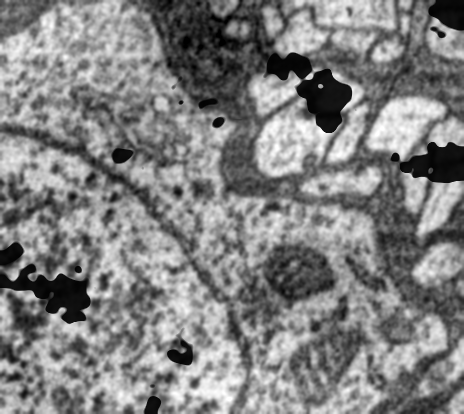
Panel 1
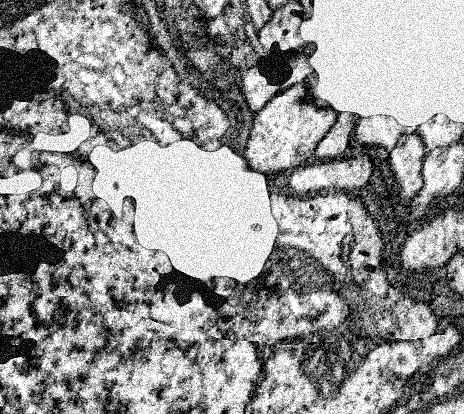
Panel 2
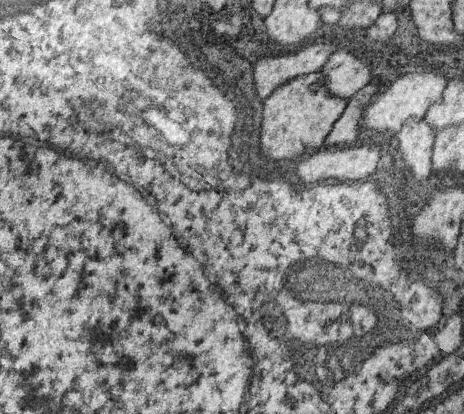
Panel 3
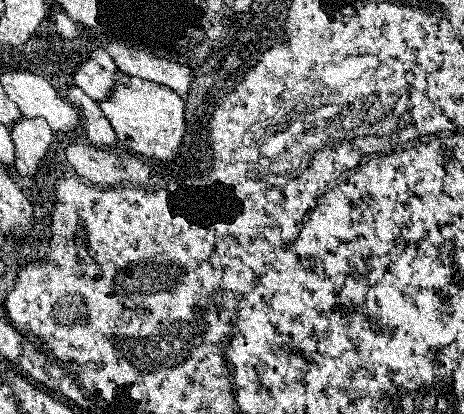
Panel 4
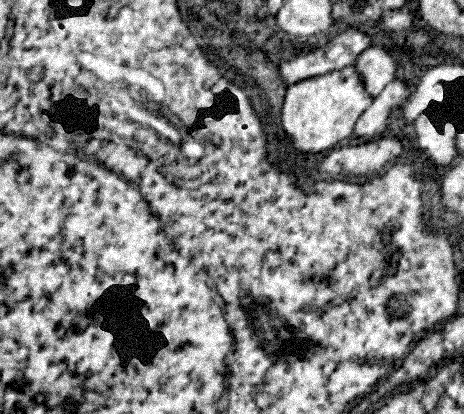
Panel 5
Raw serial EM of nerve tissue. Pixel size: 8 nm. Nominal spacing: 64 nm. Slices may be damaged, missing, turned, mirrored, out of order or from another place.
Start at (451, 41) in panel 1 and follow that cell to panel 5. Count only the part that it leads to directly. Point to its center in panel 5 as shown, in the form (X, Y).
(438, 8)

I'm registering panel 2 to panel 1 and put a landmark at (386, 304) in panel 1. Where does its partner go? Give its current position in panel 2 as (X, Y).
(372, 302)

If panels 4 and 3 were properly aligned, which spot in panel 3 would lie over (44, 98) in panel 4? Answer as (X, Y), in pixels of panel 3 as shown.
(408, 90)

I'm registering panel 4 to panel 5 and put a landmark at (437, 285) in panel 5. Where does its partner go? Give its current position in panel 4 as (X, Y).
(26, 285)

